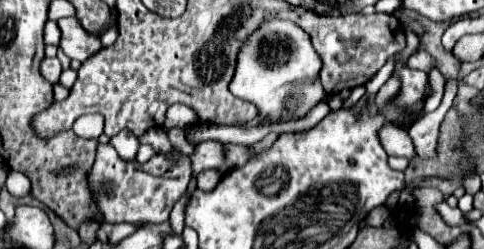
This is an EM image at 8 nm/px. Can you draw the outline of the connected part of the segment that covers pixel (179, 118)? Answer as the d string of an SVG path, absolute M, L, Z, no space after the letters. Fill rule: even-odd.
M173 104L169 110L167 110L167 120L165 120L165 130L167 128L173 128L173 126L179 126L179 128L189 128L197 124L197 114L189 108L189 106L183 106L183 104Z

